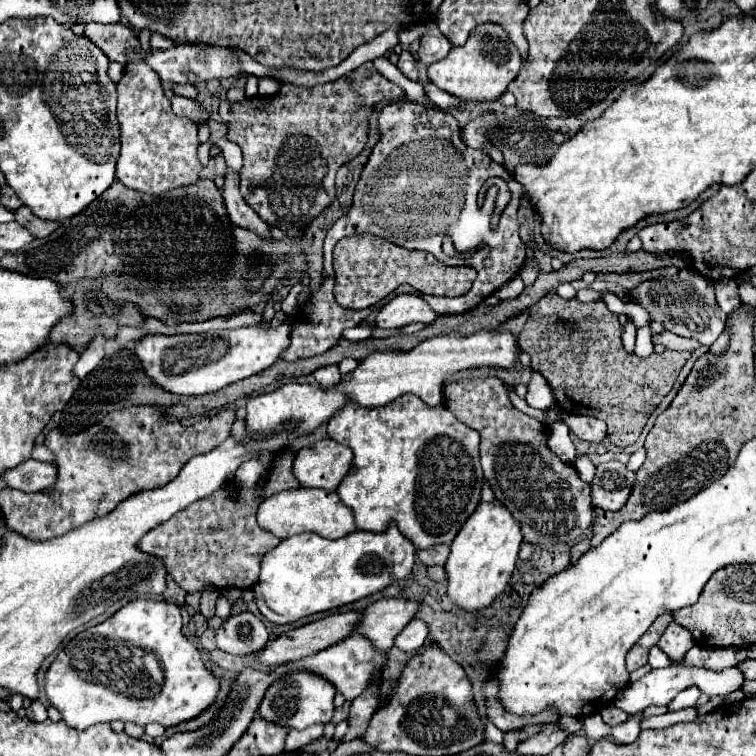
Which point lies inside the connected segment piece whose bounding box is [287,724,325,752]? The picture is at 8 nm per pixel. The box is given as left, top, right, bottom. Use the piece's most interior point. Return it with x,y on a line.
297,738

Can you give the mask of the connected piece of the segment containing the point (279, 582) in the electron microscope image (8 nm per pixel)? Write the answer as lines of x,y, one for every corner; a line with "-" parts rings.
391,524
387,532
381,534
355,530
339,540
327,540
317,534
297,534
287,540
281,540
271,552
263,556
259,580
253,586
255,604
269,622
293,624
303,616
339,608
343,604
371,596
397,580
405,580
411,574
413,562
415,562
415,546
397,530
395,524

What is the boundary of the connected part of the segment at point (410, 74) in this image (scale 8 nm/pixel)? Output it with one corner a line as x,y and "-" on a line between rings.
401,52
399,56
399,70
409,78
409,80
419,80
419,70
417,70
417,60
413,58
411,52

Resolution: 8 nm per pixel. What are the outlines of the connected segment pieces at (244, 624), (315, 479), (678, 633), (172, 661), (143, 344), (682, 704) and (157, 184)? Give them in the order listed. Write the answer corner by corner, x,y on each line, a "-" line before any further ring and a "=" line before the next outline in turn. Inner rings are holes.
241,612
223,622
223,626
217,630
215,640
223,652
229,652
233,656
249,656
263,650
269,640
269,632
257,616
251,612
=
331,438
319,440
317,446
301,448
293,462
293,474
307,488
335,490
347,476
353,464
353,452
347,446
339,446
=
671,624
667,626
667,630
663,632
661,640
659,640
659,648
673,660
673,662
681,662
685,652
695,644
691,632
679,624
=
137,598
137,600
131,600
131,602
127,602
123,608
119,608
111,618
107,618
105,622
101,622
101,624
97,624
97,626
93,626
93,628
87,628
87,630
83,630
83,632
79,632
71,642
69,642
69,646
65,646
61,652
59,652
59,656
55,658
55,662
51,664
51,668
47,670
47,676
45,676
45,690
47,690
47,698
49,698
49,702
51,702
51,706
55,706
61,714
63,714
63,720
71,726
71,728
75,728
75,730
85,730
85,728
89,728
91,724
97,724
97,722
113,722
113,720
121,720
121,722
135,722
135,724
149,724
149,722
159,722
159,724
163,724
165,728
169,728
169,726
177,726
177,724
181,724
181,722
185,722
185,720
191,720
191,718
197,718
199,714
203,714
215,700
217,700
217,694
219,694
219,690
221,690
221,680
213,674
213,672
209,672
207,668
205,668
205,664
203,664
203,658
201,658
201,652
195,648
195,644
191,644
185,636
183,636
183,632
181,632
181,610
179,610
179,604
177,602
173,602
173,600
141,600
141,598
-
145,654
155,654
157,656
157,660
159,660
159,666
161,666
161,670
163,670
163,684
159,686
155,680
151,680
151,676
149,676
149,672
145,670
145,664
143,664
143,656
=
289,322
281,324
279,328
269,328
263,330
261,326
251,326
251,328
239,328
239,330
219,330
215,336
211,334
175,334
175,336
145,336
139,344
135,354
139,356
143,370
147,372
151,384
157,384
159,388
177,394
177,396
201,396
201,394
211,394
217,392
219,388
239,382
243,378
249,378
271,364
275,364
281,356
283,350
289,346
=
691,686
691,688
687,688
687,690
683,690
683,692
679,692
677,696
675,696
675,700
673,702
669,702
667,706
669,706
669,710
673,712
673,710
683,710
683,708
691,708
691,706
695,706
695,702
697,702
697,698
701,696
701,692
695,688
695,686
=
129,64
123,80
117,84
117,120
121,124
121,156
117,160
117,178
133,190
161,194
171,188
189,186
199,180
203,164
197,158
197,124
171,110
163,94
159,76
147,64

